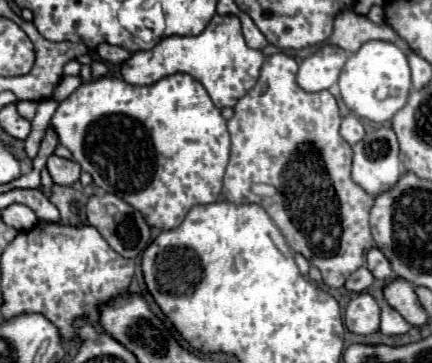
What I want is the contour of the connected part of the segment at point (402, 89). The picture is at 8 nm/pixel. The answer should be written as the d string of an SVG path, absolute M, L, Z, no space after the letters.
M370 40L348 58L340 72L340 94L344 104L358 116L372 122L388 122L406 104L410 92L410 66L406 54L392 42Z

